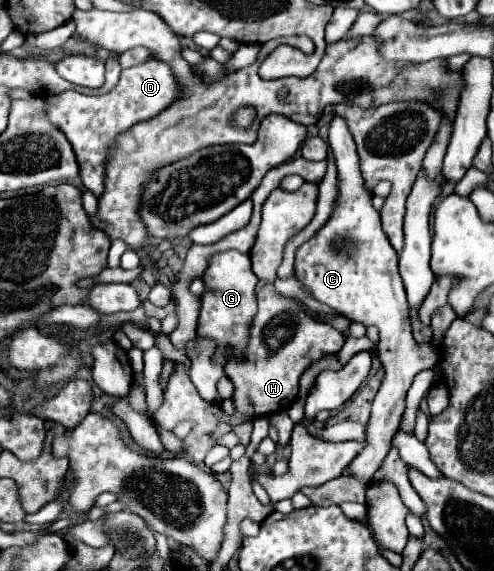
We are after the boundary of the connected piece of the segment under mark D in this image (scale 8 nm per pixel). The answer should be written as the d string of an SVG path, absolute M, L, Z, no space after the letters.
M150 59L142 65L122 69L118 85L106 95L90 97L76 91L66 91L62 95L50 97L48 117L54 125L58 125L66 133L68 141L72 143L80 165L80 177L84 187L90 189L96 197L100 197L104 193L106 161L114 139L122 135L126 129L134 127L136 123L160 115L180 97L182 97L182 87L178 85L178 79L174 77L170 65L158 59Z

